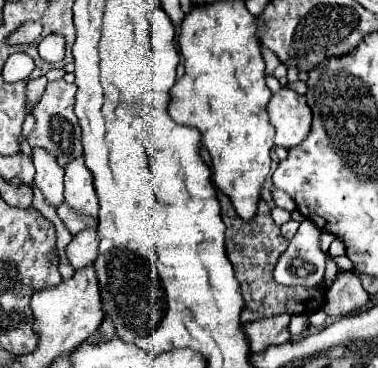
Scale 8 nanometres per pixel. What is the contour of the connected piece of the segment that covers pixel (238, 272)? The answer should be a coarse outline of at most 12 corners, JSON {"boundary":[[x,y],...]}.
{"boundary":[[215,187],[241,321],[321,309],[325,285],[273,279],[287,249],[267,201],[251,221]]}

